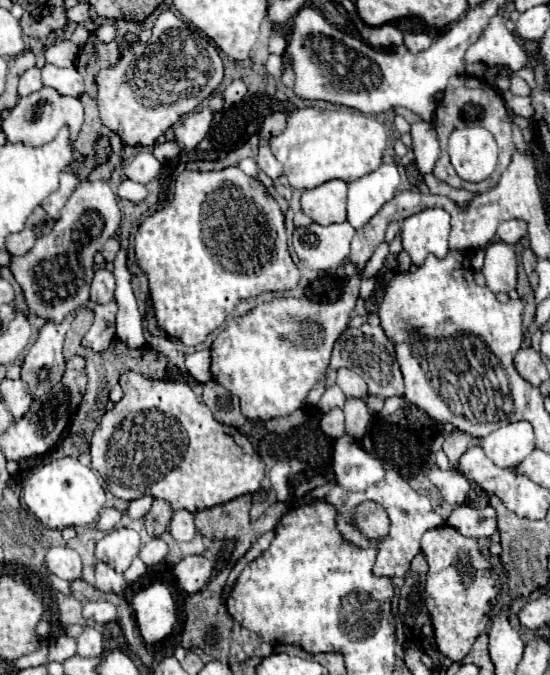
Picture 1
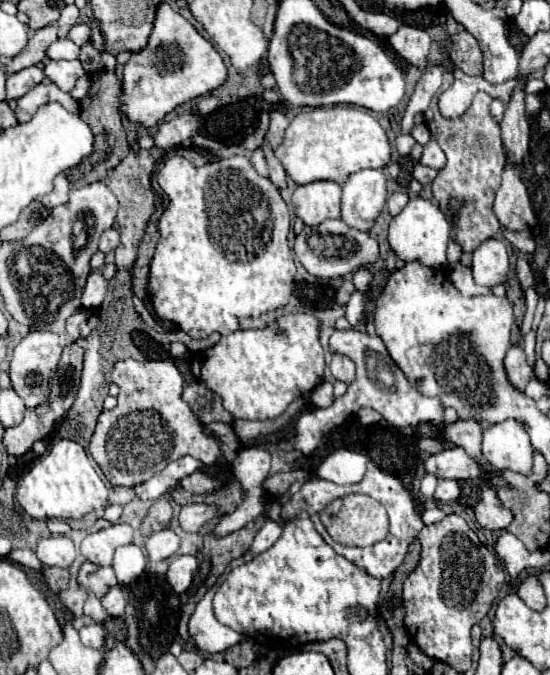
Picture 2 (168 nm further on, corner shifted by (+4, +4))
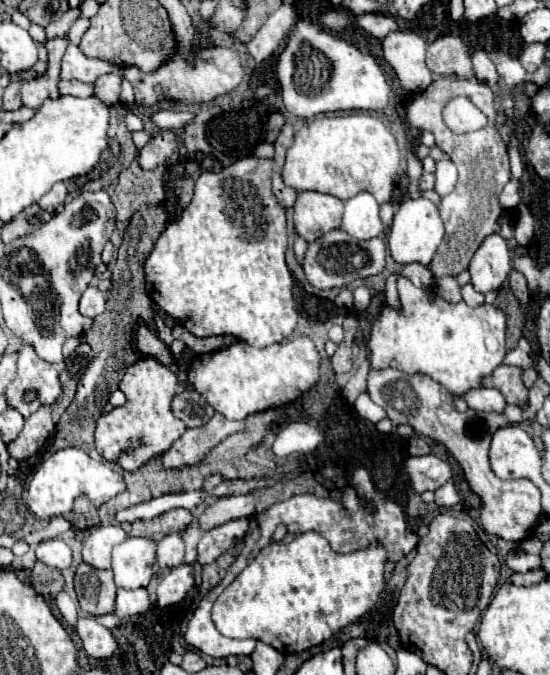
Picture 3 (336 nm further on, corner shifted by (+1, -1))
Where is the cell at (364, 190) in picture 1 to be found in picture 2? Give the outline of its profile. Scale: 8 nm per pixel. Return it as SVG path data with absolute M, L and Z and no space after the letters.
M360 170L342 186L342 220L350 228L368 232L386 204L384 170Z

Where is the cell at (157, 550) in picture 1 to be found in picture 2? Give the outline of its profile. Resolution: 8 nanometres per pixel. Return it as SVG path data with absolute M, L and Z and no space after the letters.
M166 528L166 530L160 530L156 534L152 534L150 538L146 538L146 550L148 550L148 556L150 560L166 560L170 556L174 556L180 548L180 536Z

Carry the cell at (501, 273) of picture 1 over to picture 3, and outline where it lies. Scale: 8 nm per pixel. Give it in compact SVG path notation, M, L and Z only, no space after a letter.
M489 235L471 259L469 273L477 291L497 291L509 277L511 257L509 245L501 235Z

